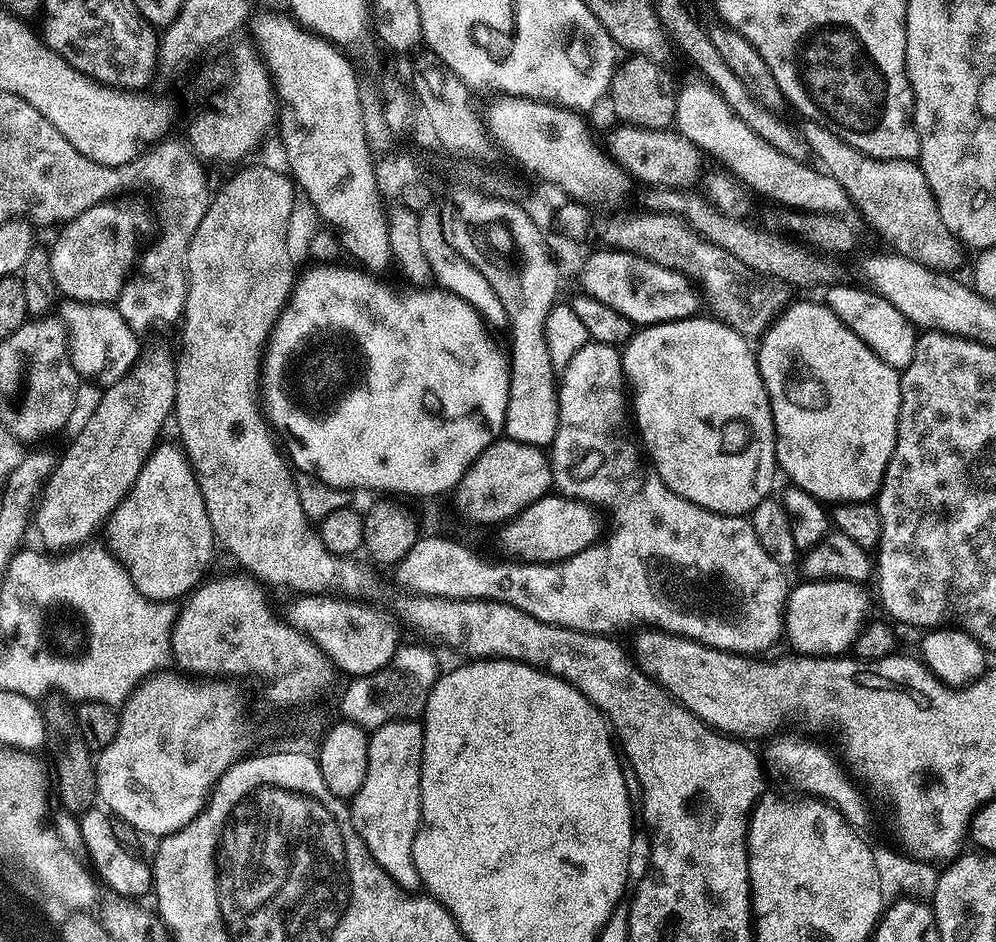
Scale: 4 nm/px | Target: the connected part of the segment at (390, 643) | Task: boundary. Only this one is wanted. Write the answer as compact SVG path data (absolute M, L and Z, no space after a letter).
M300 594L293 600L296 601L288 608L286 623L312 640L331 660L333 669L340 671L341 668L345 677L369 676L382 670L401 643L391 620L357 599L337 598L332 594Z

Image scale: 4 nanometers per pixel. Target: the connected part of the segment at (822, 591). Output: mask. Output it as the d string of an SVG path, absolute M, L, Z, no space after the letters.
M809 580L800 582L788 593L788 603L784 606L784 632L786 640L793 644L801 656L839 657L855 645L858 634L864 628L868 616L868 596L864 593L864 584L855 584L853 580Z

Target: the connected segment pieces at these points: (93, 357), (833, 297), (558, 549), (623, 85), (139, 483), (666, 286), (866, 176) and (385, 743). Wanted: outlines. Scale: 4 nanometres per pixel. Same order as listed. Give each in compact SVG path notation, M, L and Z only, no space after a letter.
M65 299L59 308L58 318L64 323L68 335L68 352L77 375L84 380L95 378L104 388L124 377L136 363L142 345L138 342L137 333L122 318L115 305Z
M852 282L834 284L823 289L823 303L842 321L843 324L872 351L882 362L897 370L910 366L914 354L917 329L907 318L889 302L885 296L880 296L871 287L855 288Z
M549 494L543 496L538 502L526 506L526 510L519 512L513 520L507 521L499 529L500 548L505 552L507 559L521 564L557 564L560 560L568 560L574 554L586 550L591 544L595 544L598 539L596 533L596 516L589 505L580 500L571 500L569 496L559 494Z
M629 55L621 59L612 74L607 99L612 100L612 112L617 121L633 128L659 128L668 130L676 118L677 89L672 89L672 80L663 72L661 65L645 56Z
M163 444L153 449L130 491L108 517L104 531L108 550L130 574L138 592L154 601L174 602L203 581L216 551L216 539L191 464L177 445Z
M609 250L610 252L596 252L584 264L584 269L580 272L580 284L587 295L593 296L598 302L606 302L606 306L611 306L613 310L618 310L618 314L626 314L626 318L630 318L635 325L647 326L650 324L665 324L671 320L687 320L688 317L697 315L696 300L698 304L698 292L691 280L687 280L681 272L674 270L666 270L666 266L658 266L654 262L650 262L645 256L635 256L633 252L624 252L619 250Z
M808 122L803 125L802 135L804 143L807 144L809 153L814 157L815 163L842 190L846 190L851 207L856 207L864 215L865 220L876 230L877 234L889 244L893 253L910 258L927 268L933 268L935 272L955 273L955 268L960 268L964 264L966 249L950 230L946 230L946 222L942 222L942 214L938 214L938 202L926 182L926 174L920 169L916 160L883 160L874 158L838 138L838 134L830 134L822 126Z
M419 719L395 720L386 726L375 729L369 735L370 766L366 766L366 782L362 782L362 790L352 797L350 811L352 825L362 842L370 850L374 862L398 882L408 892L416 892L421 887L418 870L414 866L414 838L420 829L420 767L422 766L422 746L424 745L424 726Z

